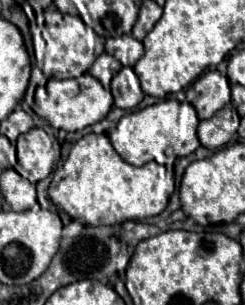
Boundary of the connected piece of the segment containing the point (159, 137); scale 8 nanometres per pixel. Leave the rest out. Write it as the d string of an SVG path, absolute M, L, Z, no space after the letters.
M167 98L143 110L125 114L109 138L117 154L133 166L143 166L147 162L173 166L177 158L189 156L201 146L197 138L197 124L199 124L197 112L189 102Z

